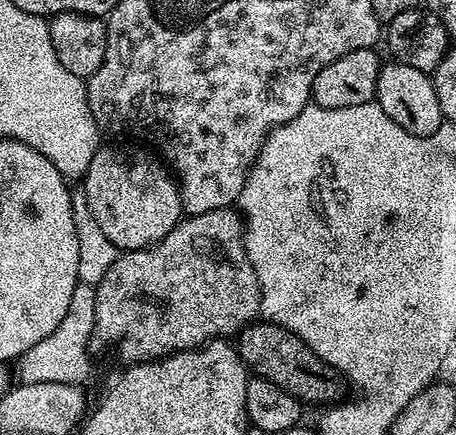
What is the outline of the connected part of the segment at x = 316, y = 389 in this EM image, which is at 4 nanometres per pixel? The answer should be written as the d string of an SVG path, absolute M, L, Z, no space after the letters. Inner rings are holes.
M252 322L237 334L239 357L258 379L273 382L273 386L281 386L281 390L285 390L304 405L331 404L342 398L343 392L339 389L341 373L332 364L325 363L305 340L282 324L259 323Z

